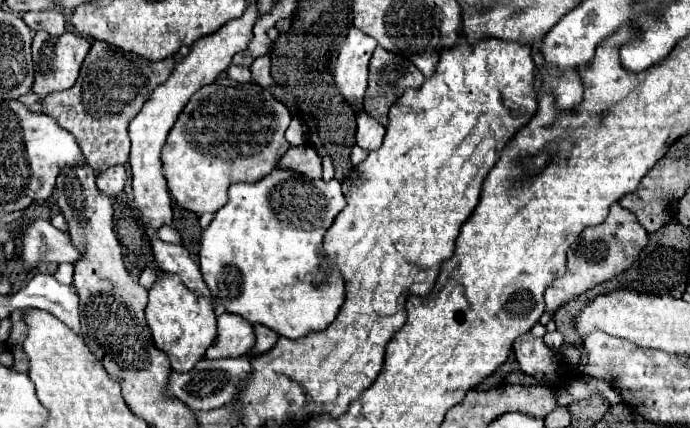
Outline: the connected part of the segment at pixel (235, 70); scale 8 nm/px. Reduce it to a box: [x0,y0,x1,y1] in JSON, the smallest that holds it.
[227,64,251,82]

